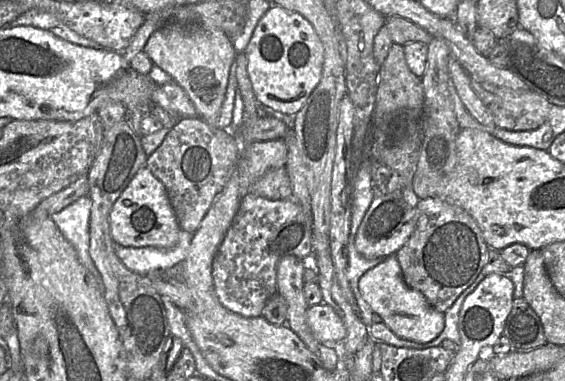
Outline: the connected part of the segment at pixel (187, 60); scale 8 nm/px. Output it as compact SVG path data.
M168 21L153 32L144 51L153 64L171 75L184 89L199 118L214 127L225 99L229 72L237 55L232 39L219 29Z

